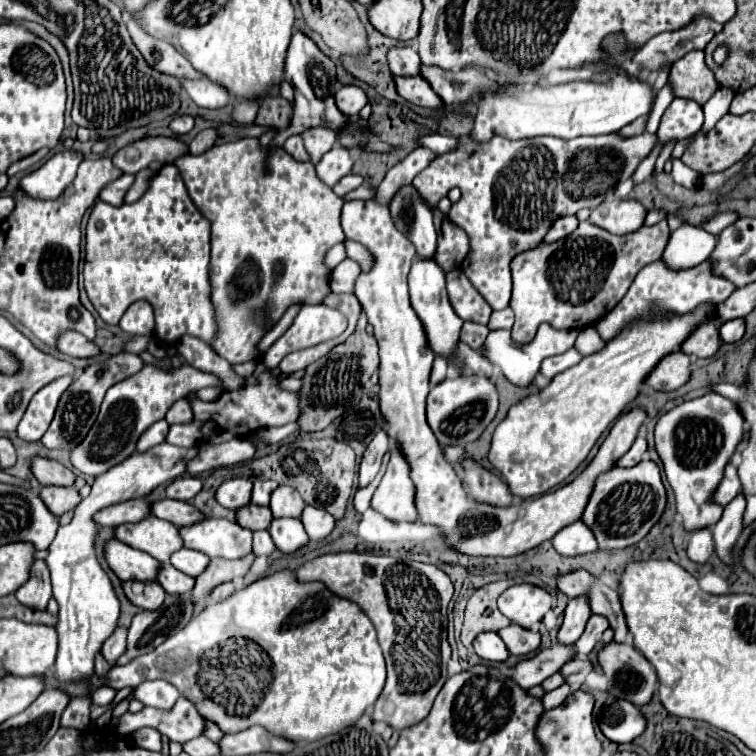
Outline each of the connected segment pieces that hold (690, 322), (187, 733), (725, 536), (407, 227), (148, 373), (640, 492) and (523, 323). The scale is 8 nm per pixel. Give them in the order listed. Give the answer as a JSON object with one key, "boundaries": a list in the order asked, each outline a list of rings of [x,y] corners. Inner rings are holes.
{"boundaries":[[[[702,305],[686,315],[662,321],[640,321],[578,365],[558,373],[540,393],[516,403],[496,427],[490,463],[508,483],[514,497],[538,497],[560,485],[588,457],[598,437],[616,421],[624,407],[638,395],[638,387],[662,357],[680,349],[682,341],[706,319],[714,319],[714,305]]],[[[180,697],[176,705],[168,711],[144,707],[138,713],[126,713],[120,719],[114,719],[112,727],[122,737],[132,735],[142,727],[152,727],[162,735],[166,735],[170,741],[186,743],[204,733],[206,719],[196,711],[192,701],[188,701],[186,697]]],[[[740,493],[730,505],[726,505],[722,519],[712,527],[712,539],[716,545],[716,553],[726,565],[736,565],[738,559],[734,555],[736,541],[742,531],[742,515],[744,515],[746,499]]],[[[412,185],[402,187],[390,203],[392,219],[396,227],[414,243],[416,253],[422,259],[434,259],[436,253],[436,227],[432,223],[432,211]]],[[[144,365],[140,373],[116,383],[112,389],[108,389],[100,415],[90,429],[88,437],[70,453],[70,461],[74,469],[78,469],[84,475],[102,475],[110,467],[122,463],[126,457],[130,457],[136,451],[138,437],[156,421],[164,419],[168,407],[186,397],[192,391],[198,391],[202,387],[222,387],[220,379],[210,373],[202,373],[190,365],[180,365],[172,369],[162,369],[158,365]]],[[[644,459],[636,467],[612,467],[602,473],[592,489],[590,501],[582,513],[582,521],[592,529],[600,549],[626,549],[656,525],[666,507],[666,491],[660,479],[660,469],[654,461]]],[[[666,219],[652,227],[644,225],[644,229],[630,235],[612,235],[584,221],[566,239],[550,245],[540,243],[536,249],[516,255],[512,261],[514,289],[510,299],[510,309],[516,315],[512,339],[518,343],[532,341],[542,323],[550,323],[554,329],[586,329],[594,325],[622,301],[636,273],[662,257],[668,237]]]]}

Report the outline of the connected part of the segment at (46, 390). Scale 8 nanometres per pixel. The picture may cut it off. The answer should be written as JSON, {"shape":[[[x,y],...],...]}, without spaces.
{"shape":[[[74,375],[60,377],[52,383],[48,383],[46,387],[42,387],[42,391],[38,391],[32,397],[32,401],[16,429],[16,433],[22,441],[40,441],[42,439],[42,435],[46,433],[46,429],[54,417],[58,399],[68,389],[72,379],[74,379]]]}

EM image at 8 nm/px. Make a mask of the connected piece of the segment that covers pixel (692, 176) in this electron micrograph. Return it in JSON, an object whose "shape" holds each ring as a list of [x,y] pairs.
{"shape":[[[681,159],[672,160],[671,175],[676,184],[687,189],[696,189],[700,182],[700,174],[684,165]]]}

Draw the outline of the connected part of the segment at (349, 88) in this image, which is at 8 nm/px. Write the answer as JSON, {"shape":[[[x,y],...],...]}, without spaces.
{"shape":[[[346,85],[336,93],[336,105],[344,115],[356,115],[368,103],[366,93],[356,85]]]}

